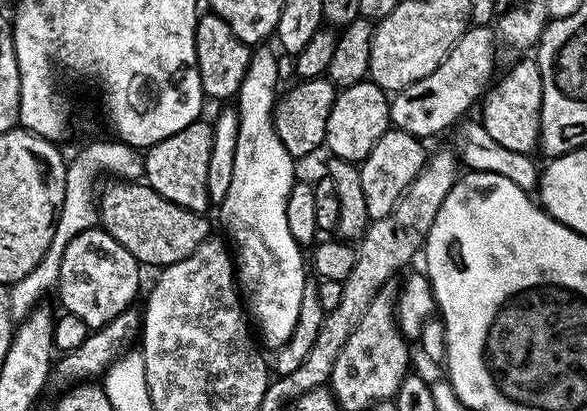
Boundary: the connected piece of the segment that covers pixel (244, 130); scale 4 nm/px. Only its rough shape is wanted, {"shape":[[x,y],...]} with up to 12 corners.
{"shape":[[257,47],[218,204],[247,315],[294,334],[305,253],[286,226],[297,161],[272,121],[280,64]]}

